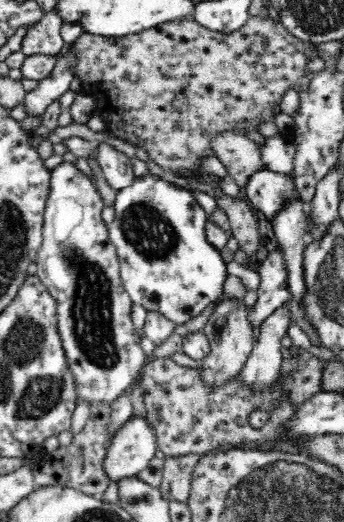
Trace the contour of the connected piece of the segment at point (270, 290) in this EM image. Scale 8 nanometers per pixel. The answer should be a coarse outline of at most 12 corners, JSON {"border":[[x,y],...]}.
{"border":[[279,247],[261,262],[258,297],[249,307],[255,337],[260,325],[291,299]]}

